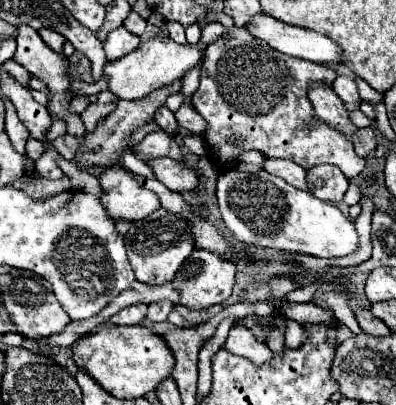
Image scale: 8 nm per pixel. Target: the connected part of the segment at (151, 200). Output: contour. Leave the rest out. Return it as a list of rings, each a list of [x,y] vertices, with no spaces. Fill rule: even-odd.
[[[110,166],[98,176],[98,180],[102,186],[100,202],[114,222],[136,222],[160,208],[158,196],[138,186],[132,174],[122,166]]]

